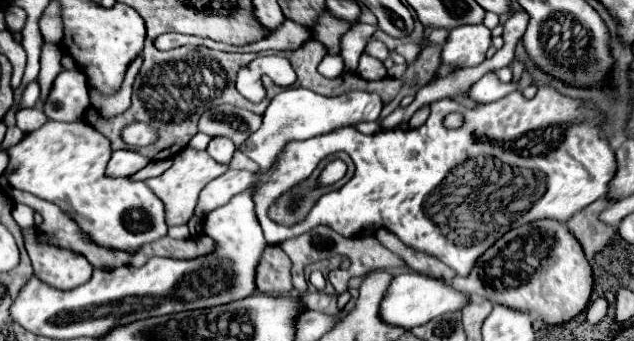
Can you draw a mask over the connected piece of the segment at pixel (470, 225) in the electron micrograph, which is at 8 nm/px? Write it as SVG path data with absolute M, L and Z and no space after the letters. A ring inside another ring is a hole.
M545 85L538 89L532 99L524 99L522 93L510 93L494 103L476 105L474 109L460 103L444 103L440 99L438 103L432 103L430 109L432 113L428 121L418 129L388 129L374 135L362 135L352 127L340 127L338 131L316 135L314 139L286 143L282 155L278 155L278 163L274 163L274 167L266 175L250 175L248 171L230 169L222 177L210 181L200 193L196 215L208 215L210 211L226 205L234 195L250 189L254 195L254 211L258 223L270 245L278 245L284 239L308 233L318 225L326 225L346 239L358 237L360 233L364 233L364 229L388 229L398 235L408 247L438 257L460 277L466 277L472 271L474 261L478 261L478 257L510 229L546 217L566 223L574 213L608 195L608 185L614 179L616 171L616 155L610 147L610 141L602 135L602 111L588 105L586 101L566 97ZM452 111L464 115L464 125L460 129L448 131L446 127L442 127L442 119ZM336 151L348 153L356 167L354 177L338 191L320 197L320 201L312 207L302 223L284 227L270 221L268 207L284 191L308 179L316 165Z

